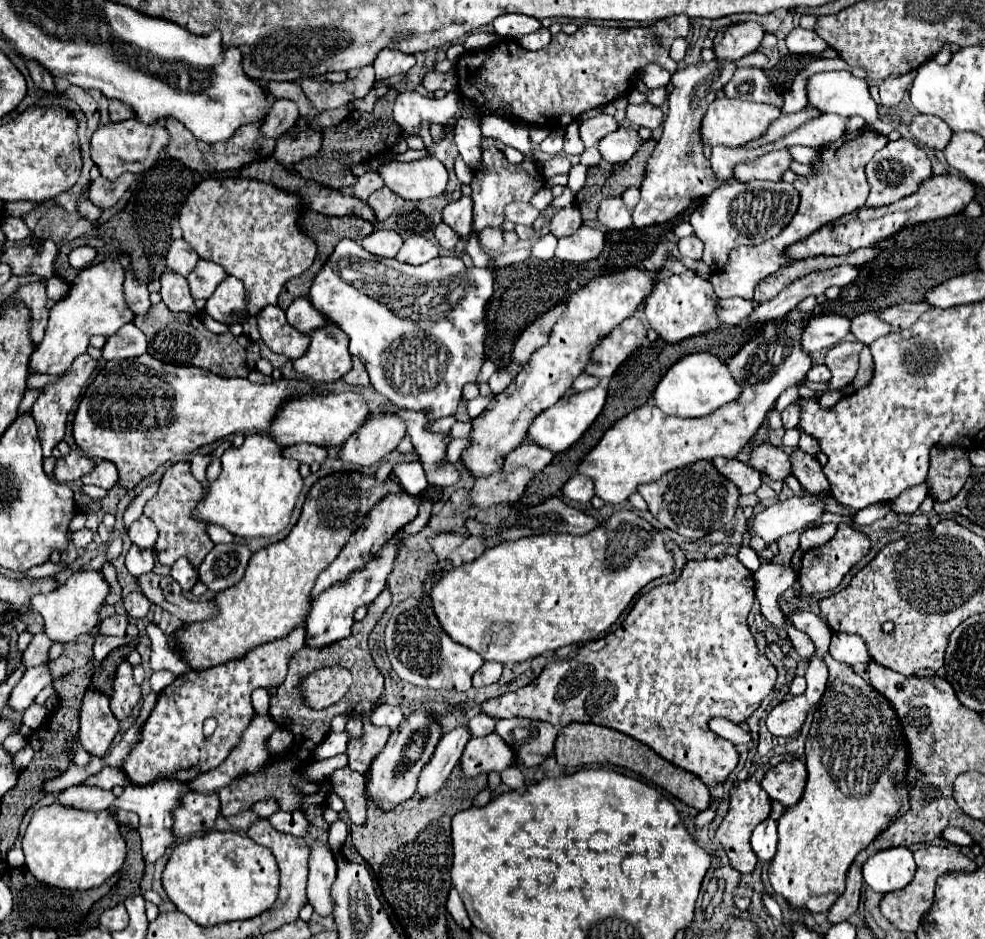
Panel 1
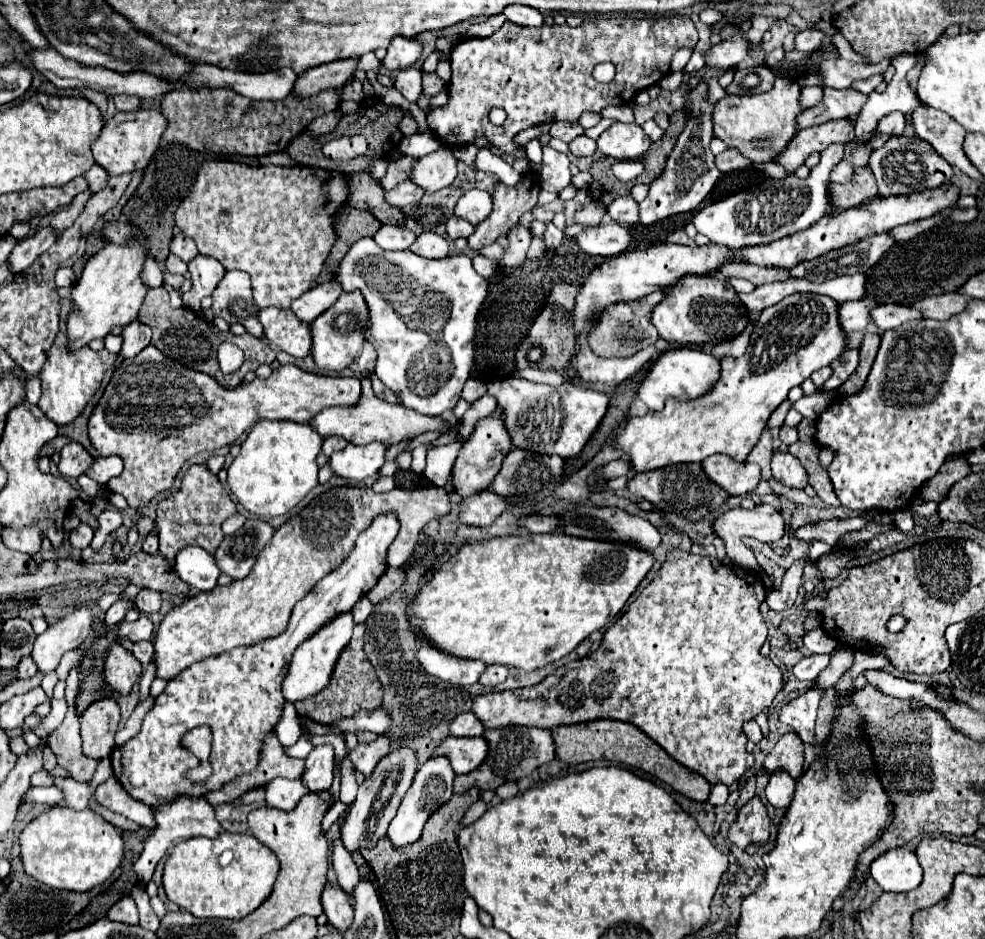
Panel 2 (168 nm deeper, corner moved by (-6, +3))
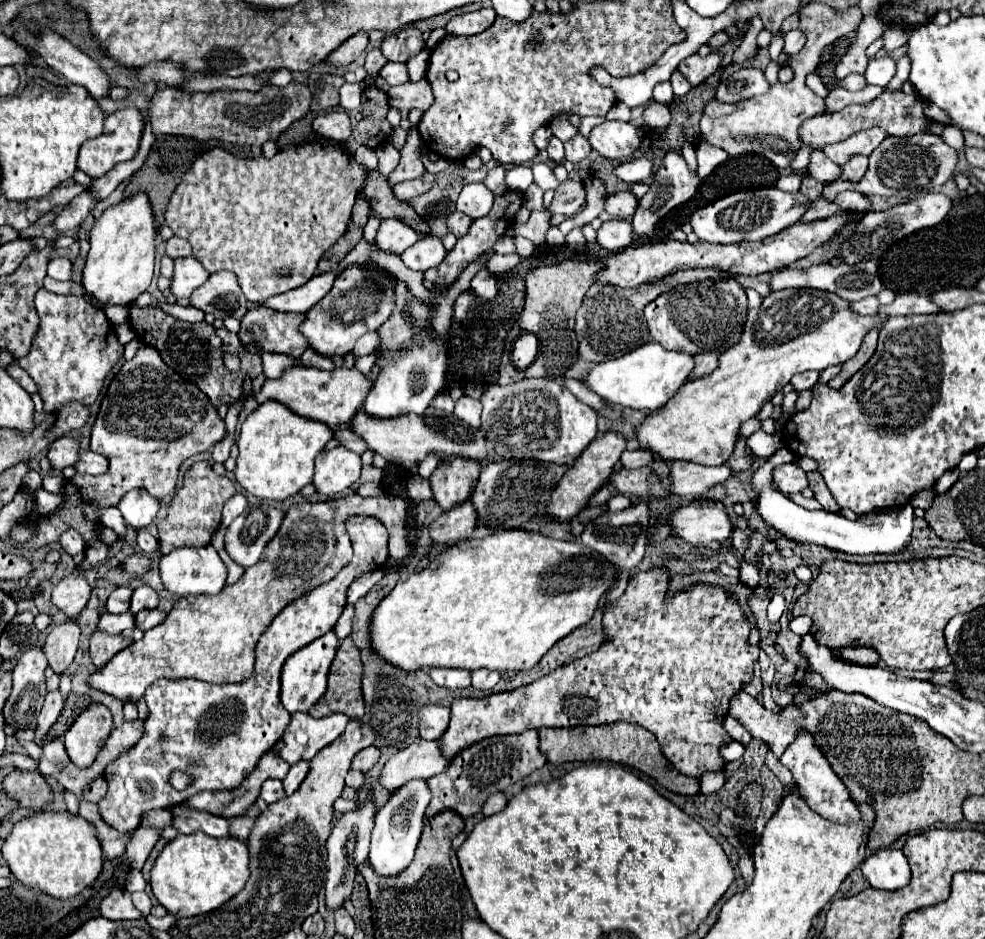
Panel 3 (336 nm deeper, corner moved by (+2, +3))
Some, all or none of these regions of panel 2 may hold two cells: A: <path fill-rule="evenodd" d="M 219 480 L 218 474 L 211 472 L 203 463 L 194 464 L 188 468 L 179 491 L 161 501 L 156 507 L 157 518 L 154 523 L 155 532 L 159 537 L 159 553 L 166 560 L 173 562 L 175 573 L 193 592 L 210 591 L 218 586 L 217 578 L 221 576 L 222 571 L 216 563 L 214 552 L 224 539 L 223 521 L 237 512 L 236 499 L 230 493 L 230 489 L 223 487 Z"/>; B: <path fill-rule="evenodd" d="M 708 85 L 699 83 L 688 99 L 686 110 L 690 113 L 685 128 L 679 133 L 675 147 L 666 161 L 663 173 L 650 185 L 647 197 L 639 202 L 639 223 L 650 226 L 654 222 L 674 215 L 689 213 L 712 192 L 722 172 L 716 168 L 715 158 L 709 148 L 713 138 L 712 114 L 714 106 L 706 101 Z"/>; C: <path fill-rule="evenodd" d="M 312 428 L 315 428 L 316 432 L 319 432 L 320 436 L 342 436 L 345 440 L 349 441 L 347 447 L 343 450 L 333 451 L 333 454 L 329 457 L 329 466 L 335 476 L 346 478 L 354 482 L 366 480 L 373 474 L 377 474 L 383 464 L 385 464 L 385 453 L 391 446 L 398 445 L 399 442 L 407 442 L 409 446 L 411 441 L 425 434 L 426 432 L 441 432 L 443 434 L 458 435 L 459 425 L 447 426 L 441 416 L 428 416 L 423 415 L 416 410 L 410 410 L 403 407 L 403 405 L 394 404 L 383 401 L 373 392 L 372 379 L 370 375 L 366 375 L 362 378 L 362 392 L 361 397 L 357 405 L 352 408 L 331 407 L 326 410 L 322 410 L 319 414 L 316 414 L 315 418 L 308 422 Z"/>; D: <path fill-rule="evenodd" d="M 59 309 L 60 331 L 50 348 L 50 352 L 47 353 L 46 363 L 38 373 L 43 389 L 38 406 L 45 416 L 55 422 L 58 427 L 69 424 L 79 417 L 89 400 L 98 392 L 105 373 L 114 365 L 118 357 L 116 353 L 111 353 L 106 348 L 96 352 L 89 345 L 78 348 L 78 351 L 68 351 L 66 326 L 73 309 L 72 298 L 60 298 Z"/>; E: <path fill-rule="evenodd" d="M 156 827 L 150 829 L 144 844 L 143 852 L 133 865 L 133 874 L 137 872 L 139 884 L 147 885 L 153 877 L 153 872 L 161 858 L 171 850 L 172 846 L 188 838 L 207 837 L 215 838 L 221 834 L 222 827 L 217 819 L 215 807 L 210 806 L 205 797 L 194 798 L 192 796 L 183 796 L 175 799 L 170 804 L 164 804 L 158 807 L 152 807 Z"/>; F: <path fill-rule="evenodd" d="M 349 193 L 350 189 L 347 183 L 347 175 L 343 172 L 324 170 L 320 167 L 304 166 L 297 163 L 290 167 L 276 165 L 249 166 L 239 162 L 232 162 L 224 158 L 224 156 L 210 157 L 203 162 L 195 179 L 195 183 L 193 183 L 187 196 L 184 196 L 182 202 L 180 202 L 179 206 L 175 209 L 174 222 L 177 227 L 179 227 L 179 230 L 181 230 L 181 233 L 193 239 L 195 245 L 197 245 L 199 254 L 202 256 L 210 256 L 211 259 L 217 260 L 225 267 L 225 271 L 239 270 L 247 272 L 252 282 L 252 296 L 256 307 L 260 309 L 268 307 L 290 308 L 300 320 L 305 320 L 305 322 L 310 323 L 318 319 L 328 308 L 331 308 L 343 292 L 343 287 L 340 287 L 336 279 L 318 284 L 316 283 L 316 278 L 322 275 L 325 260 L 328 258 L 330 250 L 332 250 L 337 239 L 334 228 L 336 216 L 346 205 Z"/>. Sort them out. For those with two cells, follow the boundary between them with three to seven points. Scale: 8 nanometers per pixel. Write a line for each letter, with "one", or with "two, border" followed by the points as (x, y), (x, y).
A: two, border (213, 554), (199, 546), (187, 546), (177, 554), (174, 561)
B: one
C: two, border (349, 443), (366, 444), (379, 442), (388, 448)
D: one
E: one
F: two, border (316, 284), (297, 297), (289, 305), (290, 307)

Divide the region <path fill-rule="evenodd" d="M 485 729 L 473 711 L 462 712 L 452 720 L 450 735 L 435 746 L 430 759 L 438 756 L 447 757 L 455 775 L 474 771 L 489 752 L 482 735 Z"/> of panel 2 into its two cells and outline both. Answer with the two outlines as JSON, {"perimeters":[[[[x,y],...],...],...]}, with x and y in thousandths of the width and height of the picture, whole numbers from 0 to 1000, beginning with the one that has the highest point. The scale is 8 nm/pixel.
{"perimeters":[[[[474,757],[459,767],[456,782],[462,785],[489,784],[492,776],[485,763],[482,763],[480,757]]],[[[454,784],[444,792],[437,803],[437,808],[445,805],[454,806],[462,825],[481,821],[493,808],[496,797],[489,784],[462,785]]]]}

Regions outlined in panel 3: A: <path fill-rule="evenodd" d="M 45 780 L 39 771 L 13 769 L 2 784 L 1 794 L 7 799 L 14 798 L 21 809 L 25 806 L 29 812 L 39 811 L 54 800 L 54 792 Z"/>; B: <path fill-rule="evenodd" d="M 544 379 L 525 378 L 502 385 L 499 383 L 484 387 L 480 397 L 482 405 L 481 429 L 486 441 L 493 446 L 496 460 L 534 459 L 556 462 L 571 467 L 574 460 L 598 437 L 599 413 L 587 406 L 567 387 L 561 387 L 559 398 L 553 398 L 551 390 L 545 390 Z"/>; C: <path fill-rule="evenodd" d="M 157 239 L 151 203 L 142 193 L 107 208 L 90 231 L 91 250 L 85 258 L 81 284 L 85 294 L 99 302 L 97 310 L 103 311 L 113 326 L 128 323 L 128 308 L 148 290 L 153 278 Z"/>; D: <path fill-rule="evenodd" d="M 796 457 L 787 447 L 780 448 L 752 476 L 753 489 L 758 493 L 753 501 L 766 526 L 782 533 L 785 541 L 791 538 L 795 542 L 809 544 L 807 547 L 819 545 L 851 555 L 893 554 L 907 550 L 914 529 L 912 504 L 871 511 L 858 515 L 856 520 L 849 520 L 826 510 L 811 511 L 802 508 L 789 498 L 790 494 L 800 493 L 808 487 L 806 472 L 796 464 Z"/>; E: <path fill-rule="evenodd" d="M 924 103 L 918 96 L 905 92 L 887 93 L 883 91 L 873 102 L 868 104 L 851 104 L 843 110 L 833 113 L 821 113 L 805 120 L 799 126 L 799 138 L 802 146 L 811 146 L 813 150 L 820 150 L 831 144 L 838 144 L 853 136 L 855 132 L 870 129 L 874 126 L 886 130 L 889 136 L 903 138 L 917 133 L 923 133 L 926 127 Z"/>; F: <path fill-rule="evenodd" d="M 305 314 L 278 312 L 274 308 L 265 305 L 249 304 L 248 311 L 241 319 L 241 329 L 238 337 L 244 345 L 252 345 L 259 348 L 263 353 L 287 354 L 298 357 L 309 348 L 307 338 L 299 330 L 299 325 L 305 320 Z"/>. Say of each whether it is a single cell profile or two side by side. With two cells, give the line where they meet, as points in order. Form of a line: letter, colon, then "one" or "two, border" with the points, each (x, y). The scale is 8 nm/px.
A: one
B: one
C: two, border (128, 307), (107, 303), (102, 308), (103, 310)
D: two, border (794, 462), (780, 463), (771, 471), (772, 484), (788, 497)
E: one
F: one

